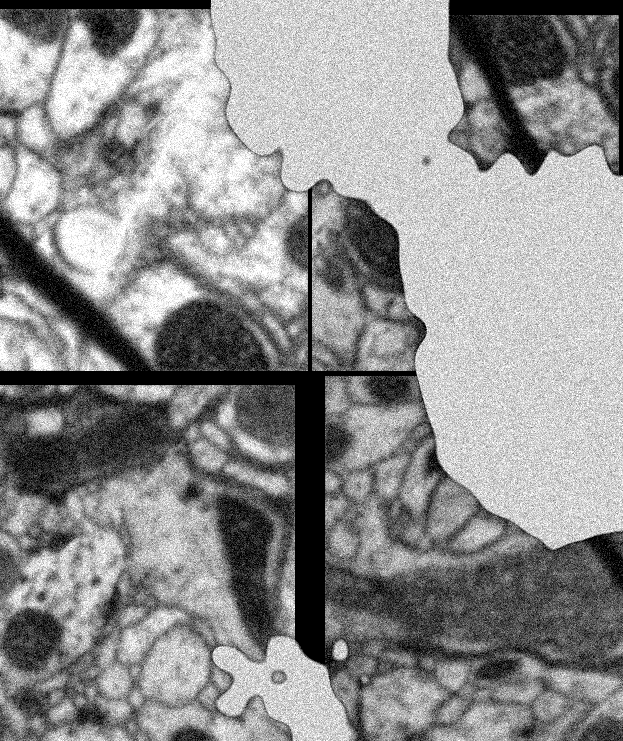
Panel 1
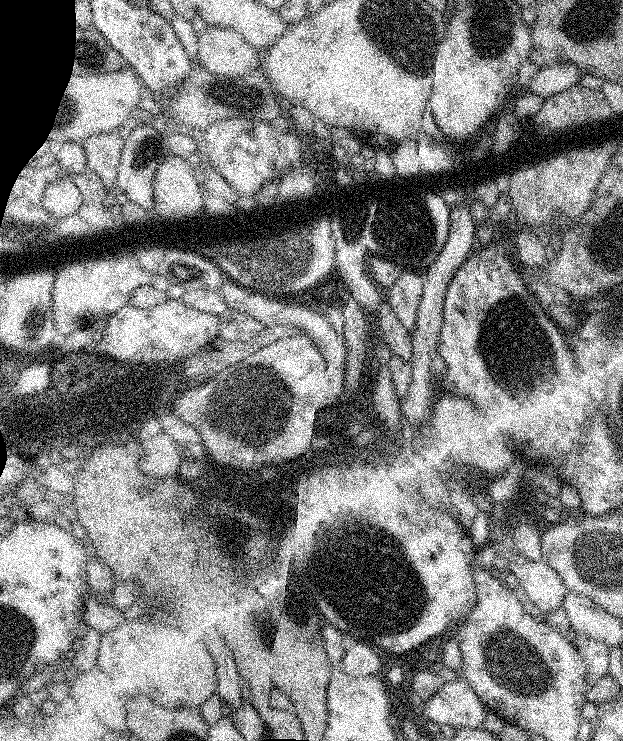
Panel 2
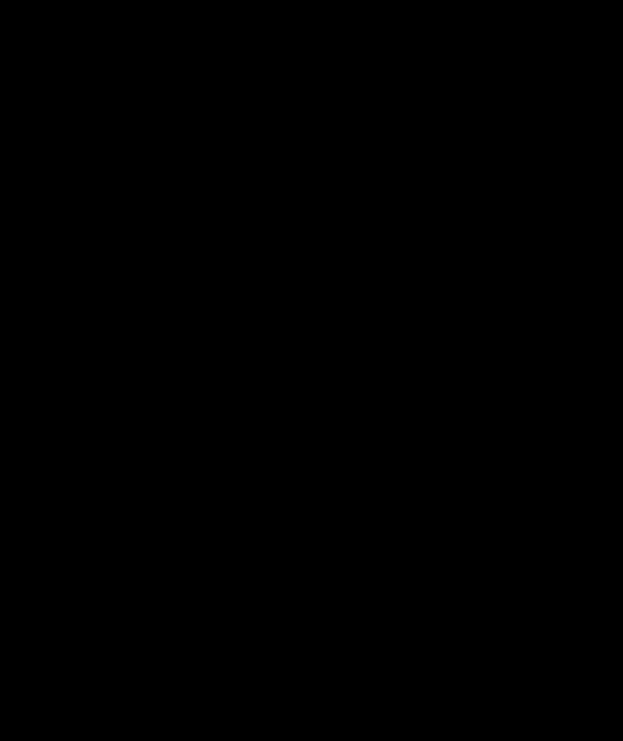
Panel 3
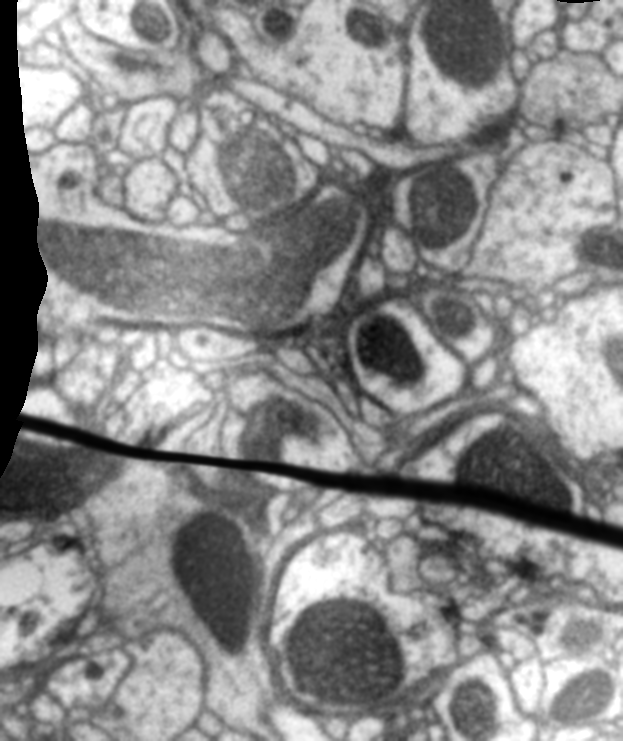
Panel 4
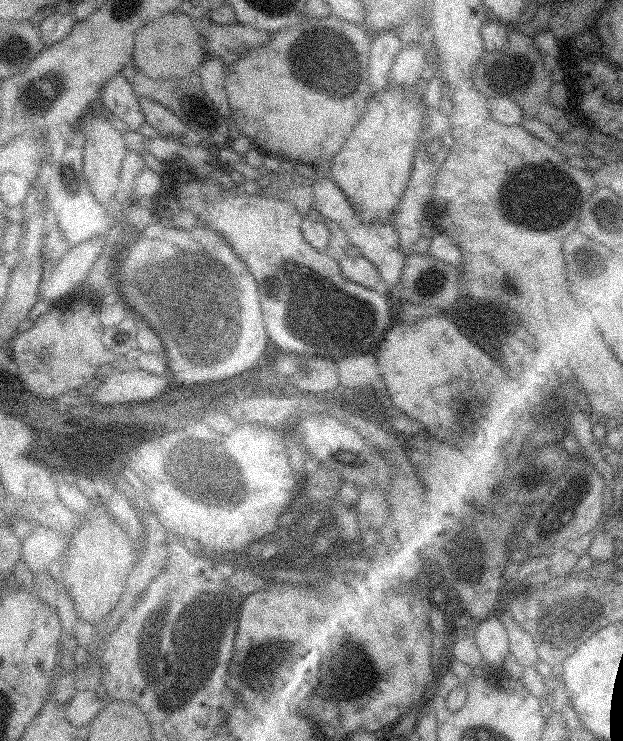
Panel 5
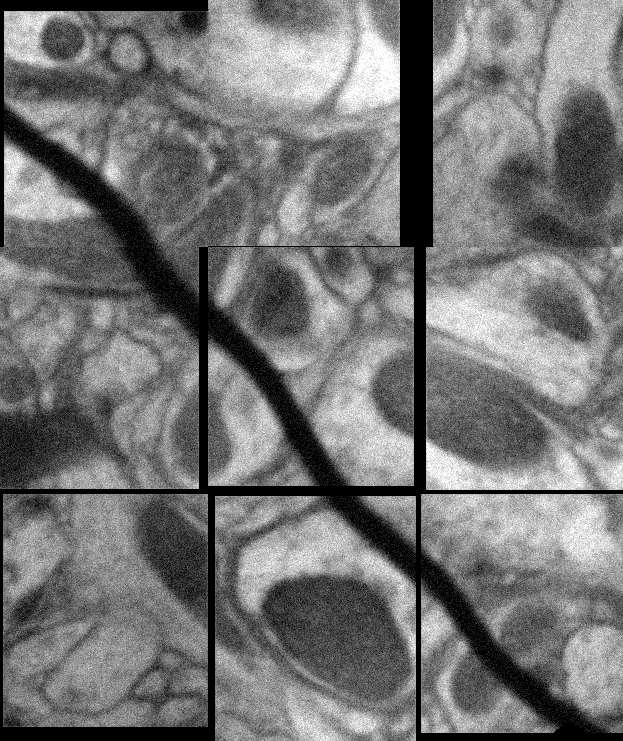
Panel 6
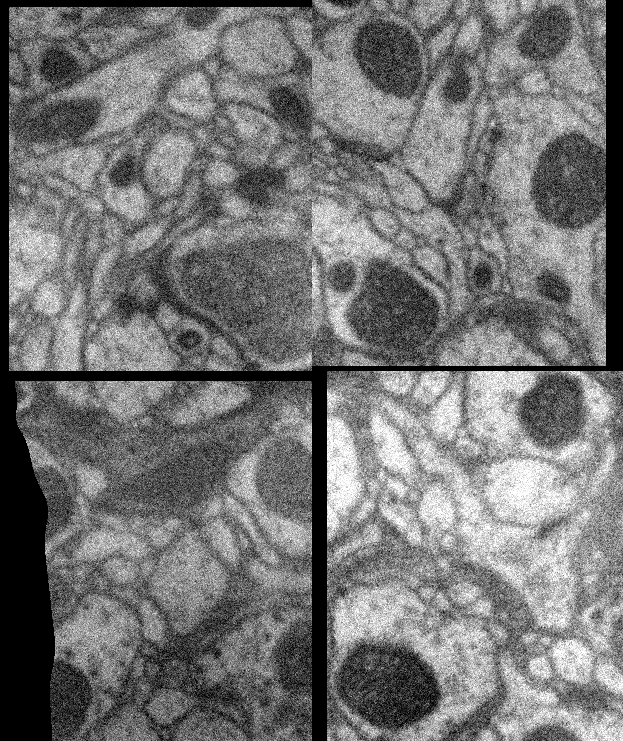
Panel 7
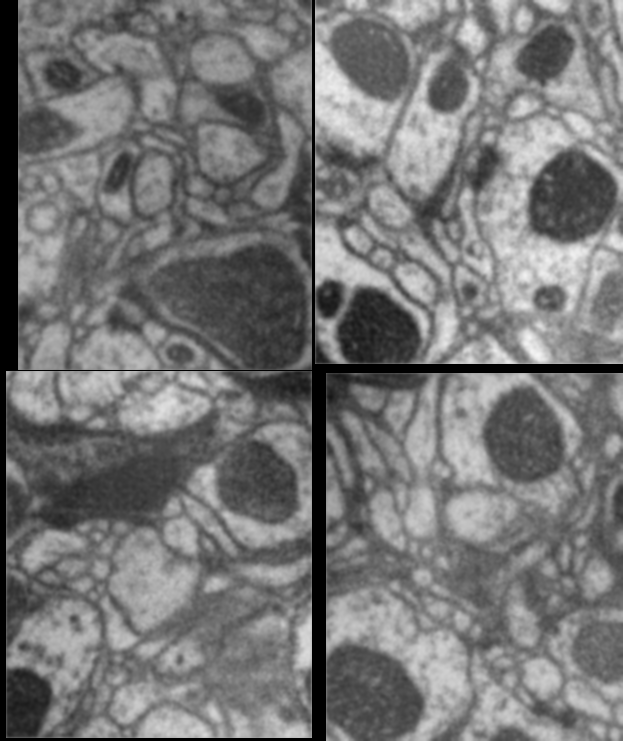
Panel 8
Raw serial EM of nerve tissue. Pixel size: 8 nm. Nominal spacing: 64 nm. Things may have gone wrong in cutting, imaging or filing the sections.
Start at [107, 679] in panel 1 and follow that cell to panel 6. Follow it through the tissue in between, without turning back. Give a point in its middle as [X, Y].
[19, 697]

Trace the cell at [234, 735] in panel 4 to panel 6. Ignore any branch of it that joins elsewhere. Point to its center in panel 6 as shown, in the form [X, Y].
[189, 680]

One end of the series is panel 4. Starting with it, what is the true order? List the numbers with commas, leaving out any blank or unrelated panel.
4, 6, 1, 2, 8, 7, 5

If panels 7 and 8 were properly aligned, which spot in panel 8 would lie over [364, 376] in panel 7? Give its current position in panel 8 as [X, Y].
[334, 396]

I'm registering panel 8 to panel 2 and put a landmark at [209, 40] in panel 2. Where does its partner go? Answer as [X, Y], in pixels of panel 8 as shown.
[201, 48]

